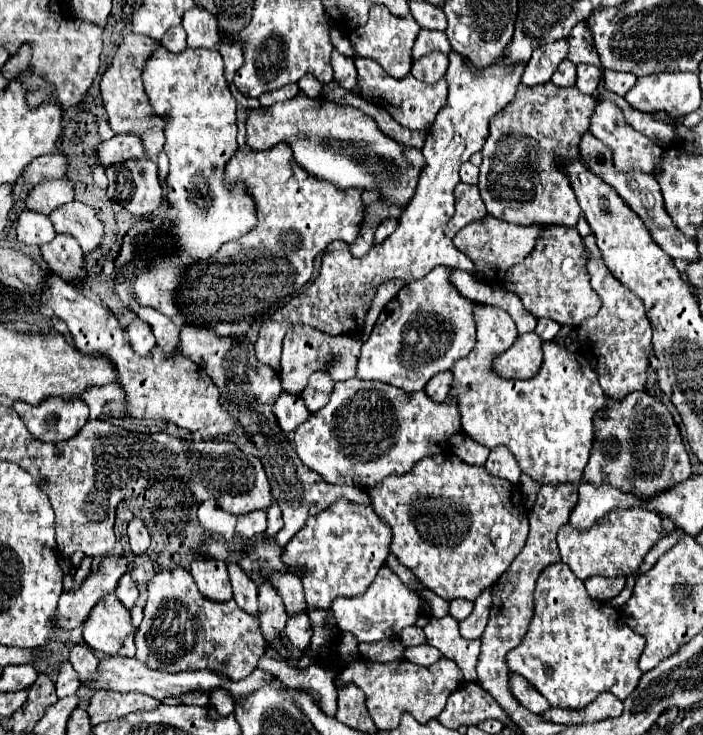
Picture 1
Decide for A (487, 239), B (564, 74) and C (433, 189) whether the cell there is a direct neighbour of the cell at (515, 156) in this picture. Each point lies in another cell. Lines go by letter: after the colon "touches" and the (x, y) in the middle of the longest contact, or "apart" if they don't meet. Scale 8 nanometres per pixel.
A: touches (511, 221)
B: touches (561, 86)
C: touches (496, 113)

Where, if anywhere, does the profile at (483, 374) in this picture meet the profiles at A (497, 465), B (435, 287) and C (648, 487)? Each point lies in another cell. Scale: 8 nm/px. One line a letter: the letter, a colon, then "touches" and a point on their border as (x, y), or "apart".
A: touches (512, 453)
B: touches (475, 338)
C: touches (593, 435)

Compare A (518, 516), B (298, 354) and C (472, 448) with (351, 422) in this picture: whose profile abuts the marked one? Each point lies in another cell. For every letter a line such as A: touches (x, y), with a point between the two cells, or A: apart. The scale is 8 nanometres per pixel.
A: touches (410, 470)
B: touches (344, 379)
C: touches (450, 438)

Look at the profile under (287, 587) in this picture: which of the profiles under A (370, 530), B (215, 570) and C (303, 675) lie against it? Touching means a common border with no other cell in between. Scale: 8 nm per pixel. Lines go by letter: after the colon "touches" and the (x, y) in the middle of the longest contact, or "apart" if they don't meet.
A: touches (302, 585)
B: apart
C: apart

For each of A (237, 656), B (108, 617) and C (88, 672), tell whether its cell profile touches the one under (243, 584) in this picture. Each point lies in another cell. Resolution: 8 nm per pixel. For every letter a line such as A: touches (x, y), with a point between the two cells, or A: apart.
A: touches (242, 609)
B: apart
C: apart

